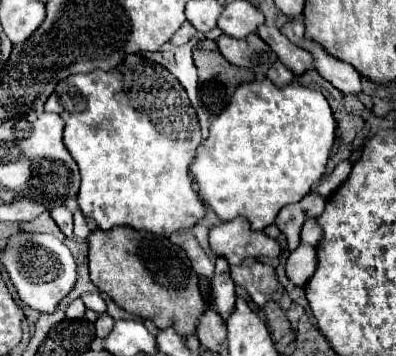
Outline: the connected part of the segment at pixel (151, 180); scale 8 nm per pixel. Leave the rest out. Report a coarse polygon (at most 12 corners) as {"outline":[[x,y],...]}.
{"outline":[[165,67],[71,75],[79,207],[167,237],[205,217],[199,119]]}

